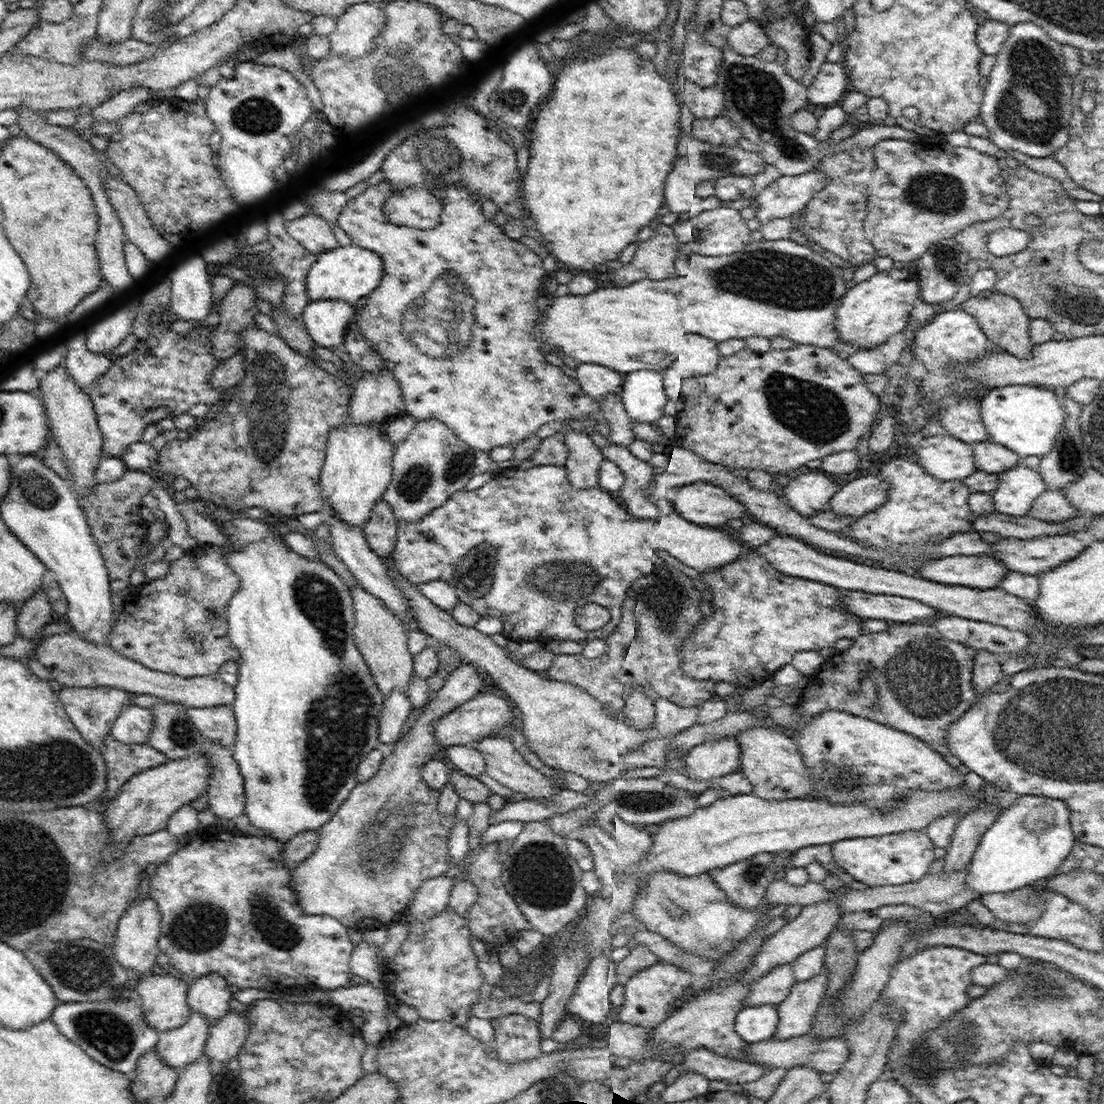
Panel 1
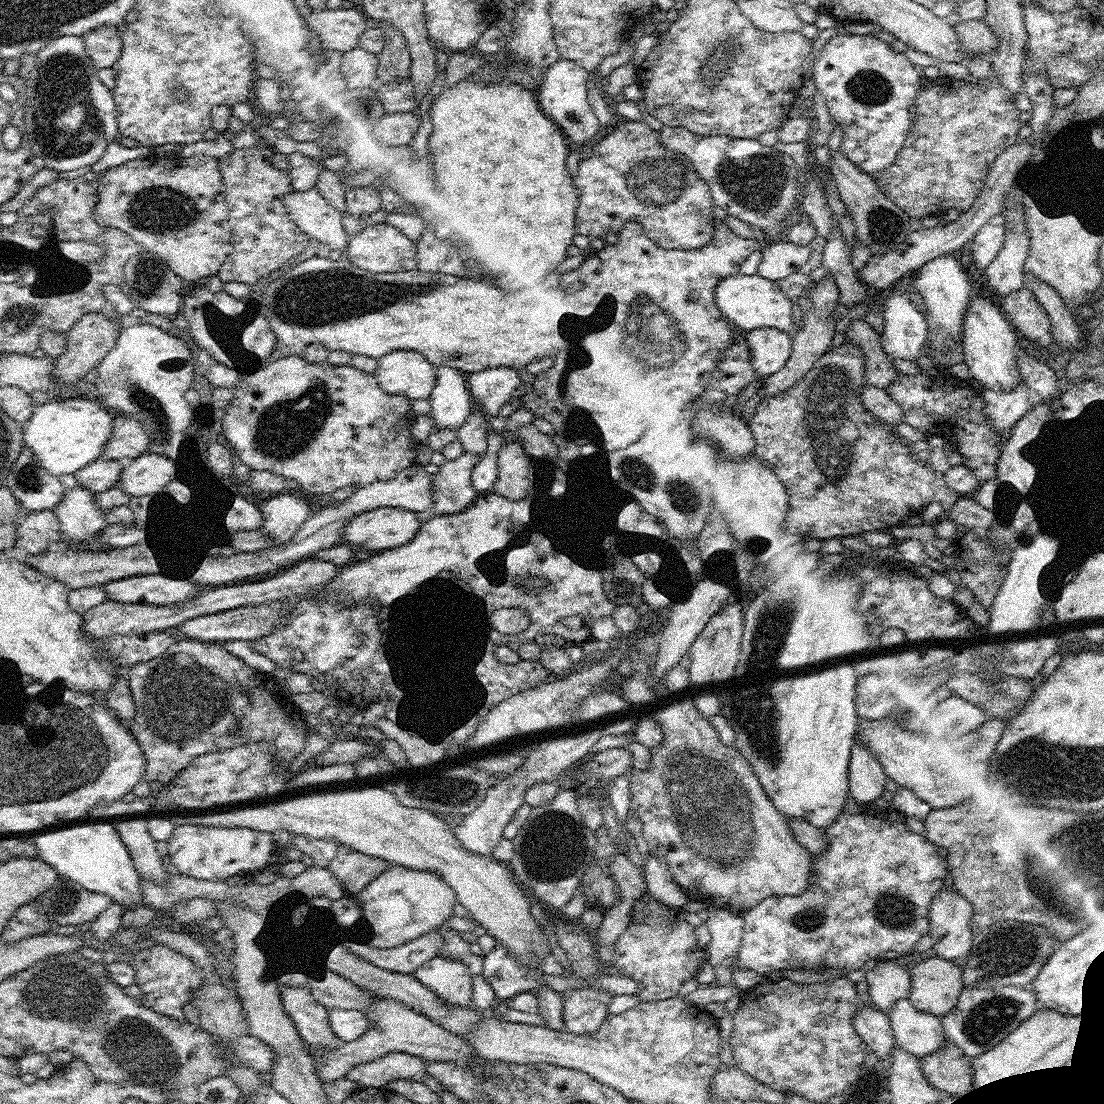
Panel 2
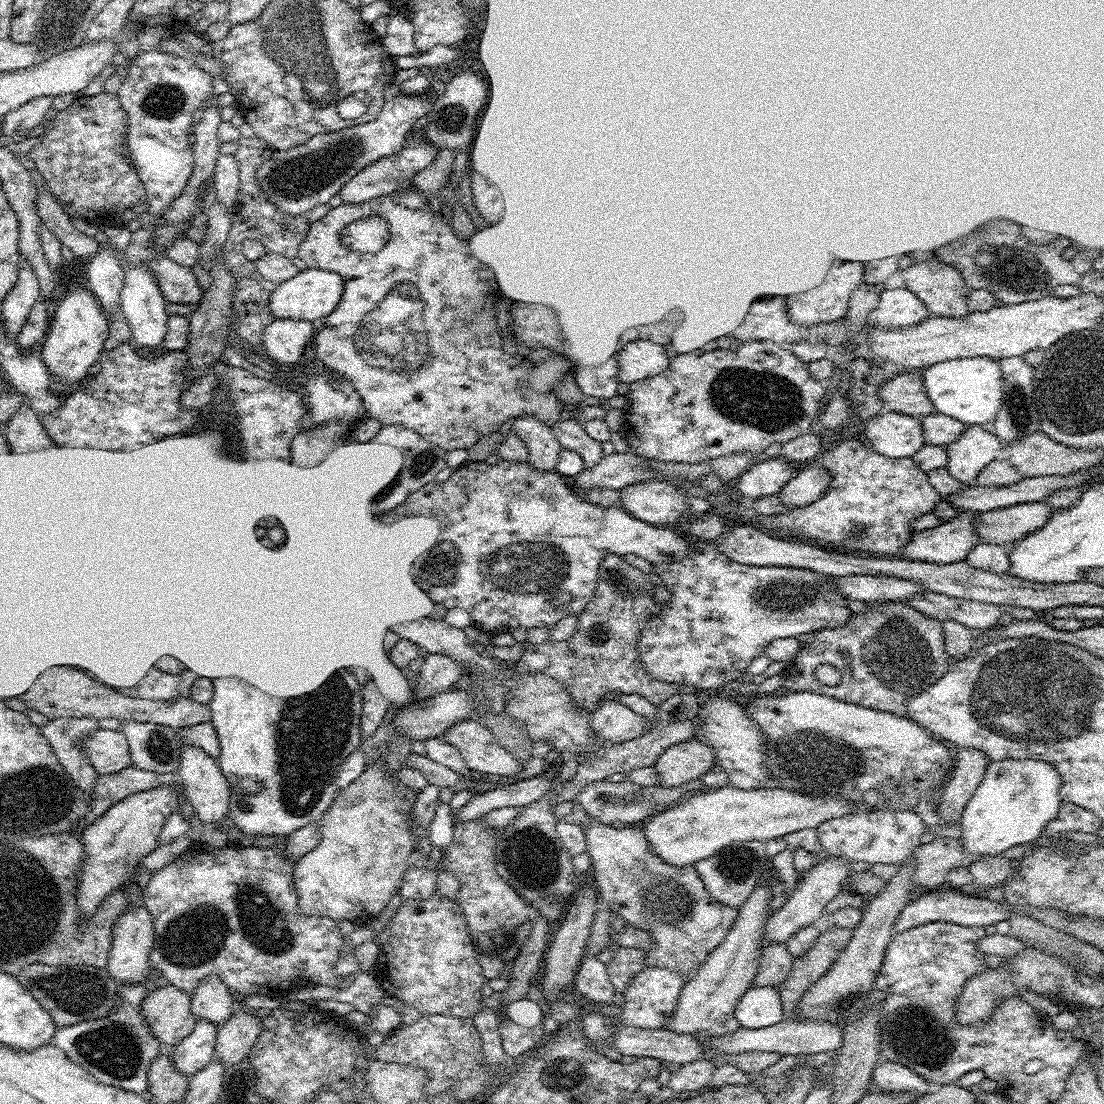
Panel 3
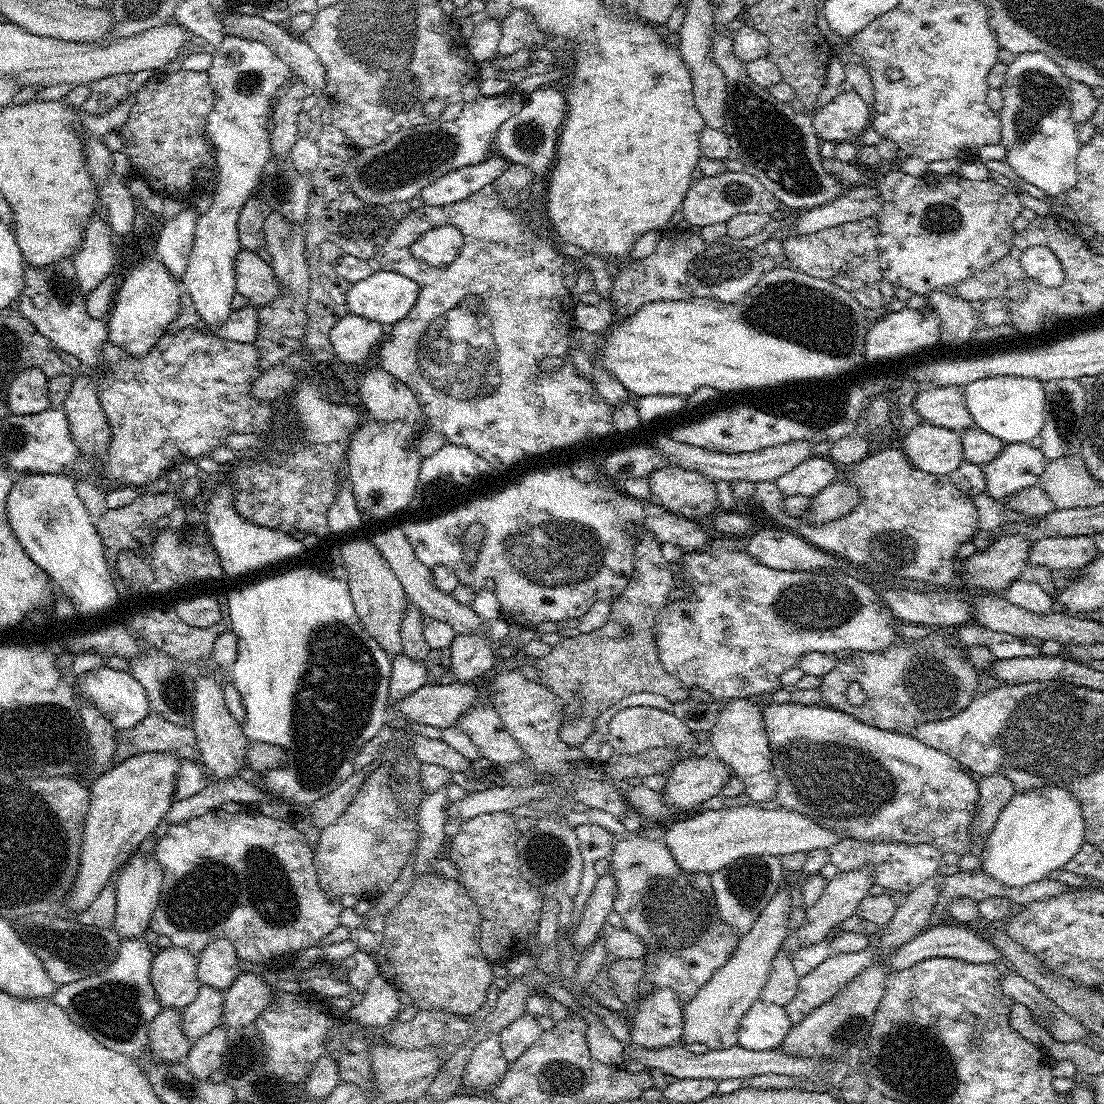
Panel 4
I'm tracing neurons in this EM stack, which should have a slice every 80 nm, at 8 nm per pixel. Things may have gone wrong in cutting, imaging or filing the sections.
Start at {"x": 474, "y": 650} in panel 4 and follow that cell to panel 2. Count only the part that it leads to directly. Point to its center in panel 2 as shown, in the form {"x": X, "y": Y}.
{"x": 699, "y": 809}

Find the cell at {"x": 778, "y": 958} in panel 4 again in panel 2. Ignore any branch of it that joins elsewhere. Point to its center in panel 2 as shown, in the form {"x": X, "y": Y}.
{"x": 334, "y": 993}

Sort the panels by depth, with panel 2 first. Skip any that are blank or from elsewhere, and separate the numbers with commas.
2, 1, 3, 4

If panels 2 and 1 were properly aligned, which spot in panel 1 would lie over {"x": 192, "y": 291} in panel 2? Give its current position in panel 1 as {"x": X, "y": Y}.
{"x": 904, "y": 277}

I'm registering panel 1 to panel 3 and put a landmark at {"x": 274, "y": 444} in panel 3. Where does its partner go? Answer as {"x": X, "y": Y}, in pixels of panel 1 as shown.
{"x": 313, "y": 427}

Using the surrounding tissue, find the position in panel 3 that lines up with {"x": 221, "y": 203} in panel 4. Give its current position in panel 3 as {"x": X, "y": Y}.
{"x": 149, "y": 219}

